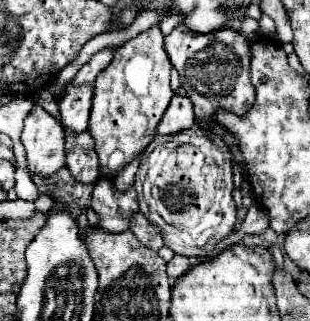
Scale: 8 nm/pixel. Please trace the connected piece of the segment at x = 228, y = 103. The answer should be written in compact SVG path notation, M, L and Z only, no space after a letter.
M174 27L164 39L164 49L170 63L180 73L182 87L194 105L196 129L210 129L216 123L216 111L226 109L240 117L250 111L256 91L250 83L250 41L234 29L222 29L220 35L198 35L188 31L188 27Z

